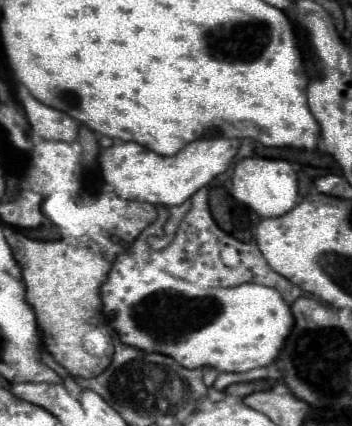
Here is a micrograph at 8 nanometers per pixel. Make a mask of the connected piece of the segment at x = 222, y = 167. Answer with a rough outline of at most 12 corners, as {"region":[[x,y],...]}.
{"region":[[207,138],[175,156],[135,142],[103,148],[103,180],[125,200],[179,206],[235,158]]}

